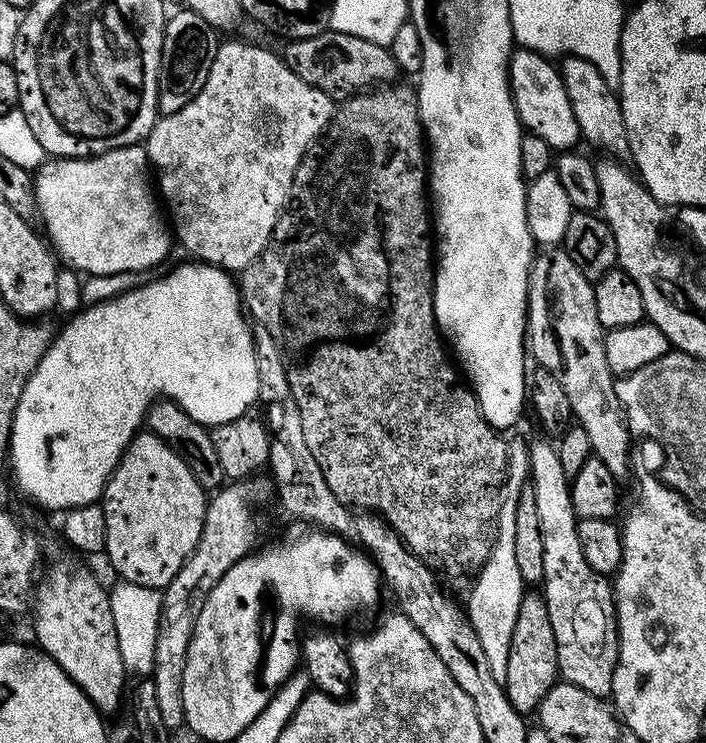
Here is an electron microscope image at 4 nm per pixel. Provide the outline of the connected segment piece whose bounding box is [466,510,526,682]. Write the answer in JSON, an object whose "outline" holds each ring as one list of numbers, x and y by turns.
{"outline":[[512,510,501,511,498,527,494,532,492,553,484,567,479,569,475,577,476,585,468,596,466,613,478,640,482,644,483,653,490,662,490,670,494,676,504,682,507,678,507,659,510,655,511,635,518,619,519,604,526,593,526,585,522,574,518,574,518,562,514,558,514,534,516,533,516,514]]}

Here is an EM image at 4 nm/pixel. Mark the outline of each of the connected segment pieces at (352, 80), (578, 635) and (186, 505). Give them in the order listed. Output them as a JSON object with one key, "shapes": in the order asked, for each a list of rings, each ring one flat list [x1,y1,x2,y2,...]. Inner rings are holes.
{"shapes":[[[329,30,314,38,289,40,283,46,284,64,290,66,290,70,302,78,302,82,310,82,310,86,322,90,336,102,343,102,357,92,391,85,401,75,400,67,394,62,387,46,366,42,366,38,358,38,354,34]],[[540,440,532,448,528,456,528,464,532,467,530,487,538,502,538,526,542,530,544,579,542,593,548,603,551,625,557,642,557,666,559,675,574,686,582,686,595,696,611,697,612,679,616,669,616,655,620,649,620,636,616,632,616,597,609,577,590,570,590,562,582,554,582,545,578,543,576,515,572,509,572,493,570,491,569,473,564,473,564,464,556,453,556,448,546,441]],[[141,430,135,438,124,447,118,466,112,471,108,485,102,497,106,514,106,542,104,552,112,563,114,571,125,584,137,584,163,590,168,583,182,570,182,566,198,546,198,538,202,538,202,522,208,509,206,490,190,474,190,466,162,438,152,432]]]}

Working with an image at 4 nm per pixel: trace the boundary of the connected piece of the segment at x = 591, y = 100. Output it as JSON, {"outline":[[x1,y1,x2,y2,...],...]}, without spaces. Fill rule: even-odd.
{"outline":[[566,56,559,61,560,77,566,86,566,98,570,98,570,110,578,122,578,130,585,141,601,148,613,160,627,161,632,155,626,134,626,118,622,118,622,106,617,89,611,88,598,74,598,66,584,58]]}

